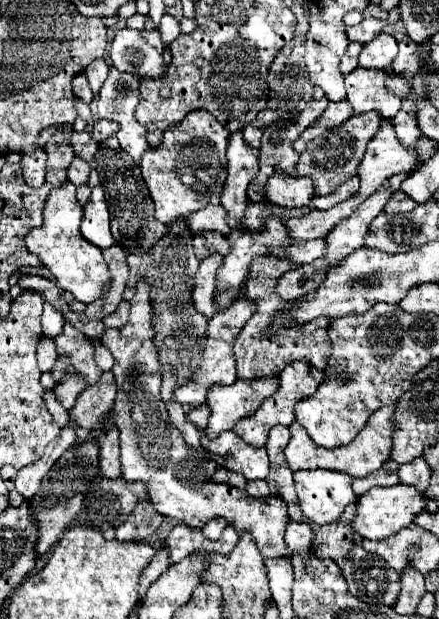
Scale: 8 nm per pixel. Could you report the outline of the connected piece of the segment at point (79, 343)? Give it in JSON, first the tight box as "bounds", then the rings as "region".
{"bounds":[52,323,102,385],"region":[[[70,323],[64,325],[64,331],[60,337],[54,339],[56,341],[58,363],[52,369],[54,379],[58,381],[58,377],[62,377],[62,363],[64,355],[68,355],[74,361],[74,367],[78,367],[78,371],[86,377],[86,381],[90,381],[90,385],[94,385],[98,381],[98,377],[102,375],[100,367],[94,363],[94,347],[92,343],[88,343],[88,339],[74,329]]]}

